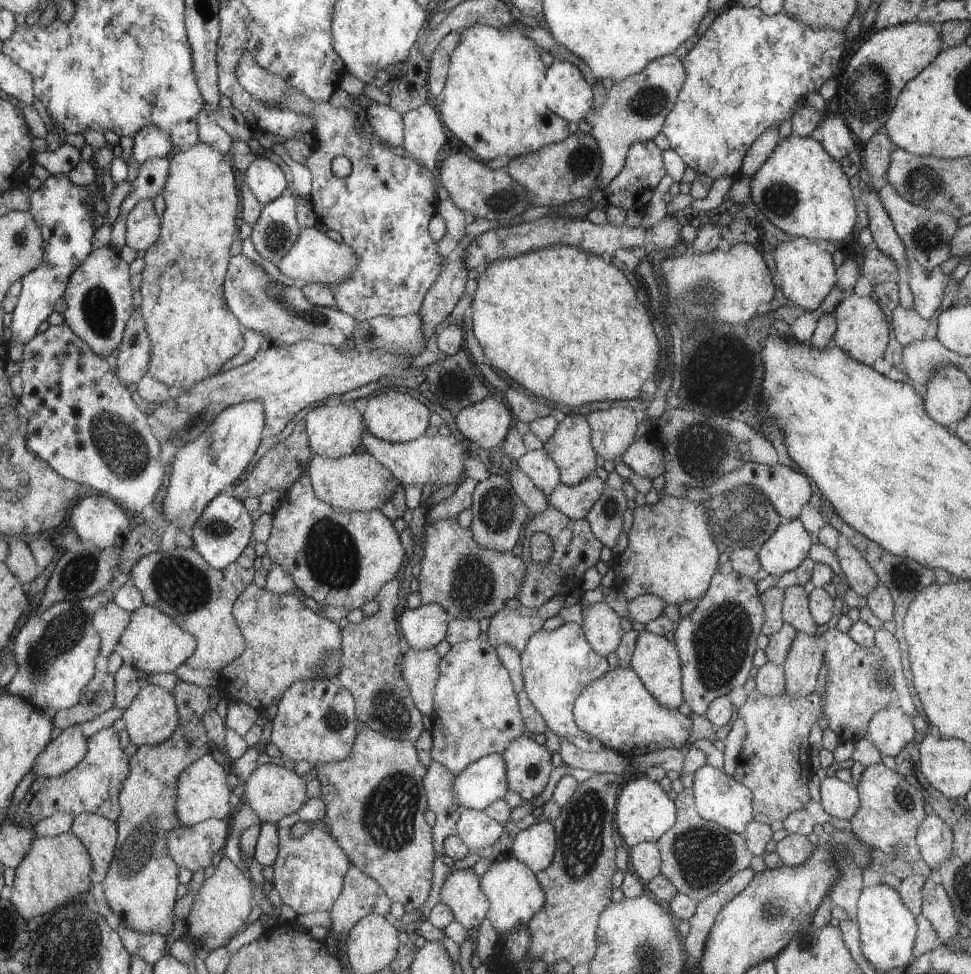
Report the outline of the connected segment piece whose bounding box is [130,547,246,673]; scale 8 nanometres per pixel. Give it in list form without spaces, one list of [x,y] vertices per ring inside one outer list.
[[[176,547],[168,552],[158,550],[143,556],[132,567],[130,576],[130,584],[140,590],[146,605],[157,607],[196,638],[197,645],[194,654],[184,664],[194,670],[208,669],[218,673],[245,652],[245,638],[238,632],[238,626],[232,616],[232,606],[236,600],[236,596],[232,598],[232,565],[228,565],[225,569],[215,569],[205,561],[205,558],[202,558],[201,553],[196,549]]]

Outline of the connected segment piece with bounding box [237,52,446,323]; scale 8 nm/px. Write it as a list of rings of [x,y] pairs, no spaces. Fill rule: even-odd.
[[[249,52],[242,55],[237,78],[244,89],[266,103],[269,109],[292,110],[309,116],[313,122],[312,133],[308,136],[313,151],[305,162],[312,173],[310,200],[313,211],[318,221],[326,224],[330,230],[336,230],[343,241],[353,247],[359,260],[351,277],[332,289],[338,308],[358,323],[380,315],[403,317],[418,314],[426,293],[436,284],[445,269],[446,258],[436,250],[436,242],[428,234],[428,220],[436,212],[436,176],[432,176],[428,168],[420,166],[412,157],[398,156],[382,146],[381,138],[367,120],[362,126],[362,132],[356,130],[358,114],[354,115],[351,109],[335,108],[330,103],[308,98],[278,75],[261,67]],[[336,156],[346,156],[352,164],[352,171],[345,178],[336,177],[330,169]]]

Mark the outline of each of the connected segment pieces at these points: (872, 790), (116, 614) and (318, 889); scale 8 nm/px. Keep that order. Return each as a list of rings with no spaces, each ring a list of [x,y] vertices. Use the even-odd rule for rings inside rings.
[[[884,763],[865,768],[858,784],[858,790],[861,791],[861,809],[858,810],[856,816],[850,819],[852,834],[864,845],[878,849],[884,854],[895,854],[893,852],[895,846],[904,845],[905,854],[900,858],[905,858],[910,864],[914,865],[921,858],[915,838],[918,827],[927,815],[926,808],[924,807],[926,803],[924,797],[922,797],[922,792],[916,786],[908,786],[906,779],[898,771],[894,772],[894,770],[886,767]]]
[[[113,600],[93,614],[94,626],[102,638],[100,654],[104,658],[114,652],[114,646],[121,640],[122,633],[128,628],[131,620],[132,613],[118,606]]]
[[[321,797],[310,798],[297,813],[289,814],[277,822],[280,831],[280,848],[278,862],[274,861],[273,888],[278,890],[278,896],[286,906],[293,908],[297,914],[308,912],[330,912],[334,901],[342,892],[344,875],[350,868],[351,859],[345,849],[337,842],[332,831],[325,825],[325,814],[328,807]],[[297,822],[312,822],[313,829],[308,829],[303,835],[295,837],[293,826]]]

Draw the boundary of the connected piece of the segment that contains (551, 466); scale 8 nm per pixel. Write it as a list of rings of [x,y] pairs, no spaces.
[[[543,446],[526,451],[517,460],[517,466],[546,496],[561,483],[560,468]]]

